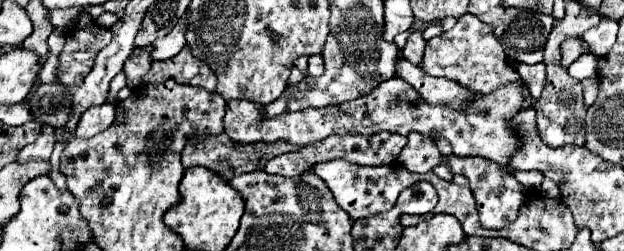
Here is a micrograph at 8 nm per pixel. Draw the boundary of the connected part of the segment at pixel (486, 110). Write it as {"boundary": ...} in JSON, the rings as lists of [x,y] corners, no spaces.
{"boundary":[[[391,78],[387,82],[381,82],[377,88],[373,88],[373,92],[369,92],[369,96],[361,96],[349,104],[337,104],[337,106],[327,106],[327,108],[307,108],[301,112],[285,112],[273,118],[265,116],[265,106],[255,104],[251,100],[231,100],[225,106],[225,116],[223,116],[223,128],[225,134],[235,142],[235,144],[255,144],[255,142],[275,142],[275,140],[285,140],[291,144],[313,144],[317,140],[323,140],[331,134],[377,134],[381,130],[387,132],[397,132],[407,136],[409,132],[421,132],[425,136],[435,136],[441,134],[445,136],[451,146],[453,146],[453,154],[457,156],[483,156],[489,158],[493,162],[497,162],[499,166],[505,166],[509,162],[509,156],[513,154],[513,148],[517,148],[517,138],[513,136],[513,128],[507,126],[507,120],[513,118],[517,112],[521,110],[521,88],[517,88],[517,84],[509,84],[509,88],[497,88],[497,92],[493,92],[493,96],[477,96],[473,104],[469,104],[469,108],[465,108],[465,112],[453,112],[453,108],[433,108],[431,104],[423,102],[423,98],[417,94],[417,90],[413,86],[409,86],[405,80],[399,78]]]}

